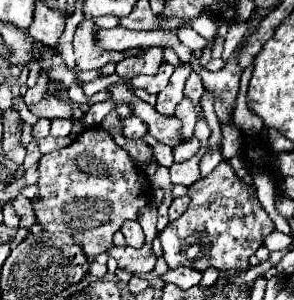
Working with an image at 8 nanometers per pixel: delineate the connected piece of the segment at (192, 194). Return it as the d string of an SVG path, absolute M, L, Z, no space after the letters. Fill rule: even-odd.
M220 162L206 178L188 188L188 210L158 234L164 260L170 268L190 266L204 272L208 266L218 270L246 270L248 258L274 232L274 222L256 200L254 192L234 174L228 162ZM218 178L218 180L212 180Z

